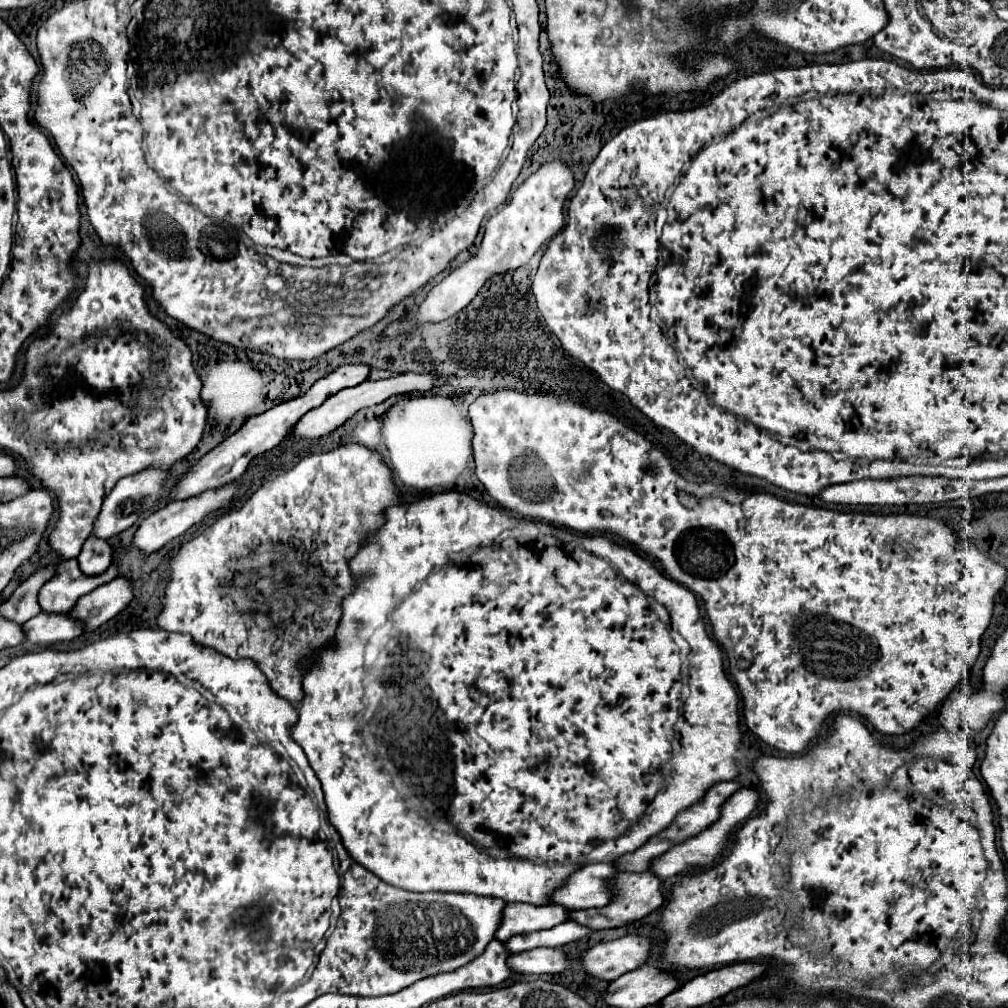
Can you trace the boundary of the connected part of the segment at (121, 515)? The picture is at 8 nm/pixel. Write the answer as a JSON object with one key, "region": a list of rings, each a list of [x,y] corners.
{"region":[[[143,470],[143,472],[121,478],[121,482],[117,482],[113,486],[113,490],[105,496],[105,502],[101,506],[101,514],[93,522],[91,536],[101,538],[101,540],[109,540],[111,536],[115,536],[115,534],[127,530],[129,526],[133,526],[137,522],[137,518],[143,512],[147,512],[149,508],[153,508],[155,502],[159,500],[159,490],[163,486],[165,474],[167,472],[163,472],[163,470]]]}

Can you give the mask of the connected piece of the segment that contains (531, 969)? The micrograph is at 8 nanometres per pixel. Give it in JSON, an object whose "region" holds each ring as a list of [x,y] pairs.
{"region":[[[537,948],[513,954],[507,968],[513,974],[557,974],[567,968],[567,958],[557,948]]]}

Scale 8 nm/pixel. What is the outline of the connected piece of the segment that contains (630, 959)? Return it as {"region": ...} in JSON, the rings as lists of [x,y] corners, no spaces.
{"region":[[[623,936],[619,940],[601,942],[579,956],[585,974],[611,982],[621,974],[641,966],[651,952],[651,940],[641,936]]]}

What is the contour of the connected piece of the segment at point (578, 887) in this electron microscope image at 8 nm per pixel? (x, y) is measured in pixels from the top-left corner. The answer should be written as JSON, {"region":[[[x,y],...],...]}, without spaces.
{"region":[[[585,864],[563,882],[561,888],[551,892],[549,902],[565,906],[567,910],[581,908],[601,908],[609,898],[605,898],[605,878],[615,874],[613,864]]]}

